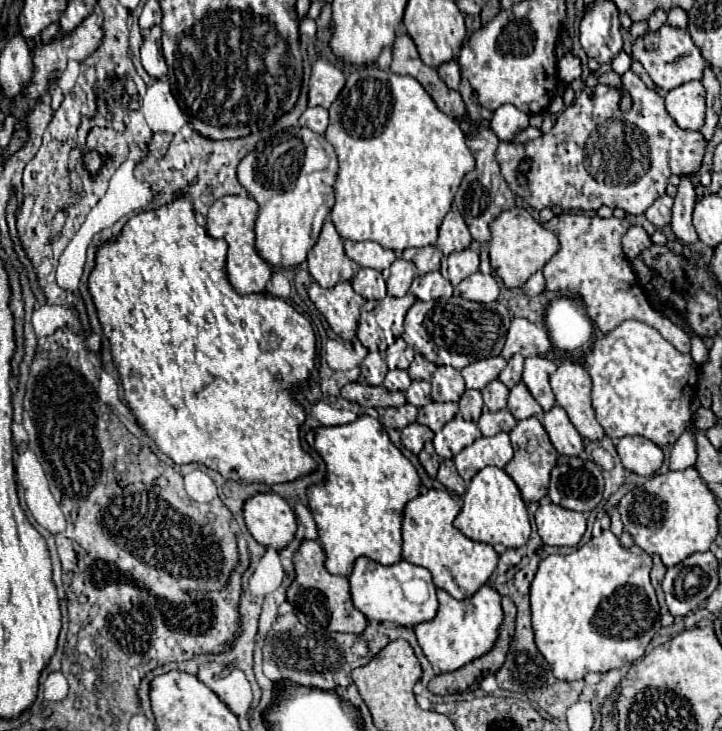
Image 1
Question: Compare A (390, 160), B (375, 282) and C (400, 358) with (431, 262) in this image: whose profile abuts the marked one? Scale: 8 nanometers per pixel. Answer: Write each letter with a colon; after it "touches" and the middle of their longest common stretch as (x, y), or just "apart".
A: touches (416, 247)
B: apart
C: apart

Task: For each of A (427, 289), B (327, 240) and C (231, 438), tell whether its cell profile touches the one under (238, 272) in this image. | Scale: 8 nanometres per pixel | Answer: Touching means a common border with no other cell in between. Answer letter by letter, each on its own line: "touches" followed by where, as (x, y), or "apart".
A: apart
B: apart
C: touches (226, 265)

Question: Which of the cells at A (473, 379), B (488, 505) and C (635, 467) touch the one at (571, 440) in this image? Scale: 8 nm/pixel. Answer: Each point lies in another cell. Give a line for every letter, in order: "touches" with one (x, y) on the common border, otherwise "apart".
A: apart
B: apart
C: apart

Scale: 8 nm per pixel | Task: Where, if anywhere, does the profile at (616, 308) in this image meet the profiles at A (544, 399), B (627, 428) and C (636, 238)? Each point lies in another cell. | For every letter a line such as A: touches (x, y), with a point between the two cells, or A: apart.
A: apart
B: touches (650, 326)
C: touches (621, 244)

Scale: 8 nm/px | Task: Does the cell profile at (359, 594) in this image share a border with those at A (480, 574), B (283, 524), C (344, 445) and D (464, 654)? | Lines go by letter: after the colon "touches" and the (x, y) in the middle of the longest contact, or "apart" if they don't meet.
A: touches (424, 568)
B: apart
C: touches (372, 560)
D: touches (436, 611)

